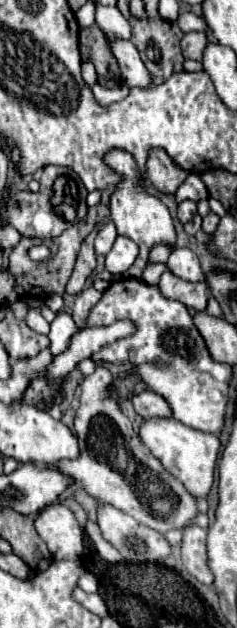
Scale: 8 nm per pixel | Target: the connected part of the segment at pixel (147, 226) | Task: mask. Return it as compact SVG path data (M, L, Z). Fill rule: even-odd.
M112 149L110 153L106 153L104 161L116 171L120 173L122 181L116 185L116 193L110 197L110 219L116 223L116 229L118 229L118 235L124 235L128 239L132 239L138 247L140 247L140 255L138 259L134 261L134 265L124 273L126 277L134 277L134 279L140 279L142 271L144 271L144 265L148 263L148 257L150 257L150 251L154 245L166 245L170 249L176 247L176 231L174 231L174 225L172 225L172 217L166 209L166 205L158 199L158 197L152 197L148 193L142 191L142 183L140 183L140 173L134 165L134 159L130 157L130 153L126 151L120 151L120 149Z

